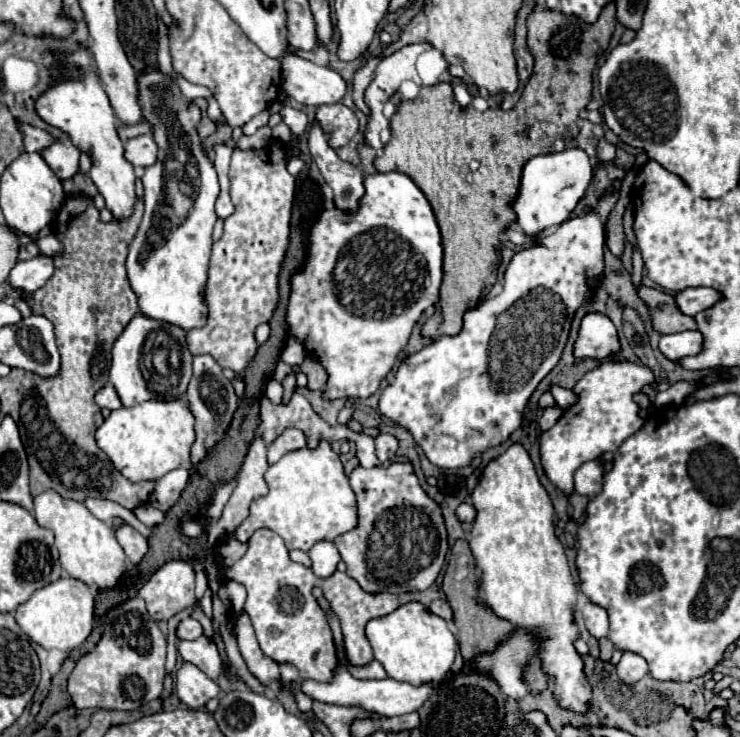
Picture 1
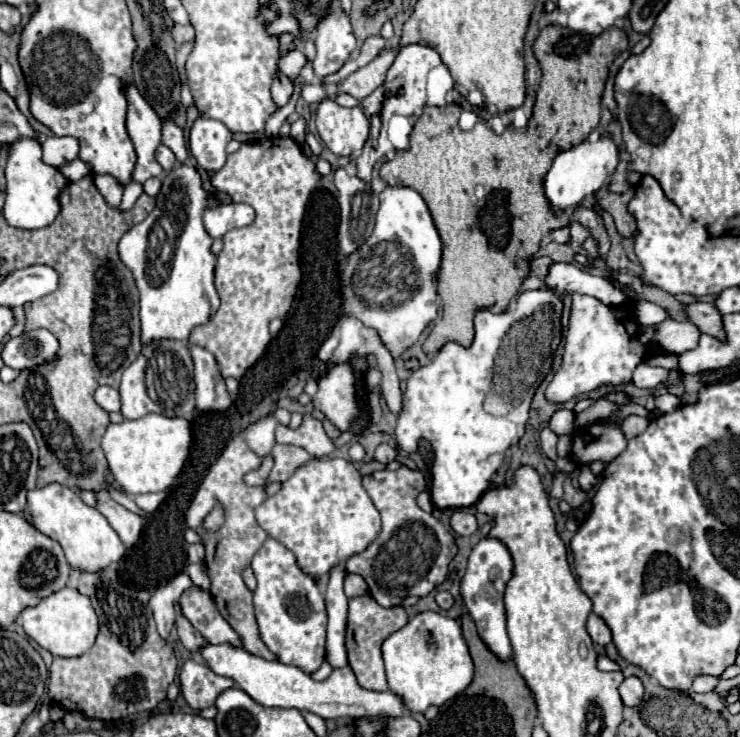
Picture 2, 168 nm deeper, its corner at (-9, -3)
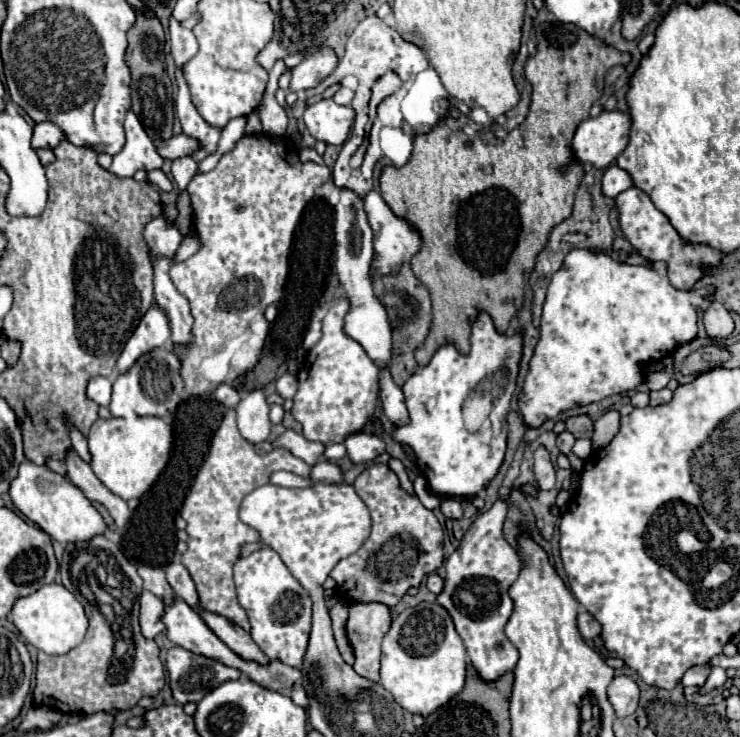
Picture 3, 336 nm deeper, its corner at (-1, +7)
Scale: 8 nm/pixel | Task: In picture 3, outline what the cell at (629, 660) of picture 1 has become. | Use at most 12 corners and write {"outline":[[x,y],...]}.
{"outline":[[618,675],[608,687],[616,717],[638,707],[638,685]]}

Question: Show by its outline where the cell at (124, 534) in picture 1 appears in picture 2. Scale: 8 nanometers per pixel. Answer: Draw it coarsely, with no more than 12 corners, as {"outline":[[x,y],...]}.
{"outline":[[98,495],[98,511],[126,547],[138,543],[144,529],[140,515],[114,499]]}

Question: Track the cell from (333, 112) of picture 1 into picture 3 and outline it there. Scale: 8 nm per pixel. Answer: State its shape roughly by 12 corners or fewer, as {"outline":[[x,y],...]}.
{"outline":[[322,99],[304,113],[312,137],[342,145],[354,109]]}

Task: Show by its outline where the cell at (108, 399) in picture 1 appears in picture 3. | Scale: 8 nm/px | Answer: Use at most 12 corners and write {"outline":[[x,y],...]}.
{"outline":[[92,377],[86,387],[88,399],[108,405],[112,381]]}

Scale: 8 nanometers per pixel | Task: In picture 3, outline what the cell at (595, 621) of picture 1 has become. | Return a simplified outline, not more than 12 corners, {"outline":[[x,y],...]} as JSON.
{"outline":[[588,611],[578,615],[578,629],[584,639],[600,635],[600,623]]}

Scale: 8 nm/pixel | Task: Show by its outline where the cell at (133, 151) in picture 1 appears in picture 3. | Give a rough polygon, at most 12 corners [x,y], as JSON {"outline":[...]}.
{"outline":[[182,133],[156,147],[164,159],[190,157],[200,141]]}

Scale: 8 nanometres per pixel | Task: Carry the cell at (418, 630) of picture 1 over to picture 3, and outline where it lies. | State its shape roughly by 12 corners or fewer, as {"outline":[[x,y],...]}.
{"outline":[[438,603],[384,635],[380,683],[428,717],[464,689],[466,647]]}

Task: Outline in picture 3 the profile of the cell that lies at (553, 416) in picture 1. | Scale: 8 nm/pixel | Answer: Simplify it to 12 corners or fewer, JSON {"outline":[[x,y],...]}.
{"outline":[[546,447],[534,451],[534,475],[540,489],[554,489],[554,465]]}

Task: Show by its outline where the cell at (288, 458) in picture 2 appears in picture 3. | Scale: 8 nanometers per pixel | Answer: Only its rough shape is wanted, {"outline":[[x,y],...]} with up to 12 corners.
{"outline":[[230,409],[180,509],[180,559],[198,607],[244,631],[232,565],[246,533],[238,507],[274,471],[308,477],[286,449],[258,455]]}

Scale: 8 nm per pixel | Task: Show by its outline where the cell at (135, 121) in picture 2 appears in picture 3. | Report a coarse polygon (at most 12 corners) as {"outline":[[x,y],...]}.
{"outline":[[132,111],[126,143],[108,171],[124,179],[160,169],[164,159]]}

